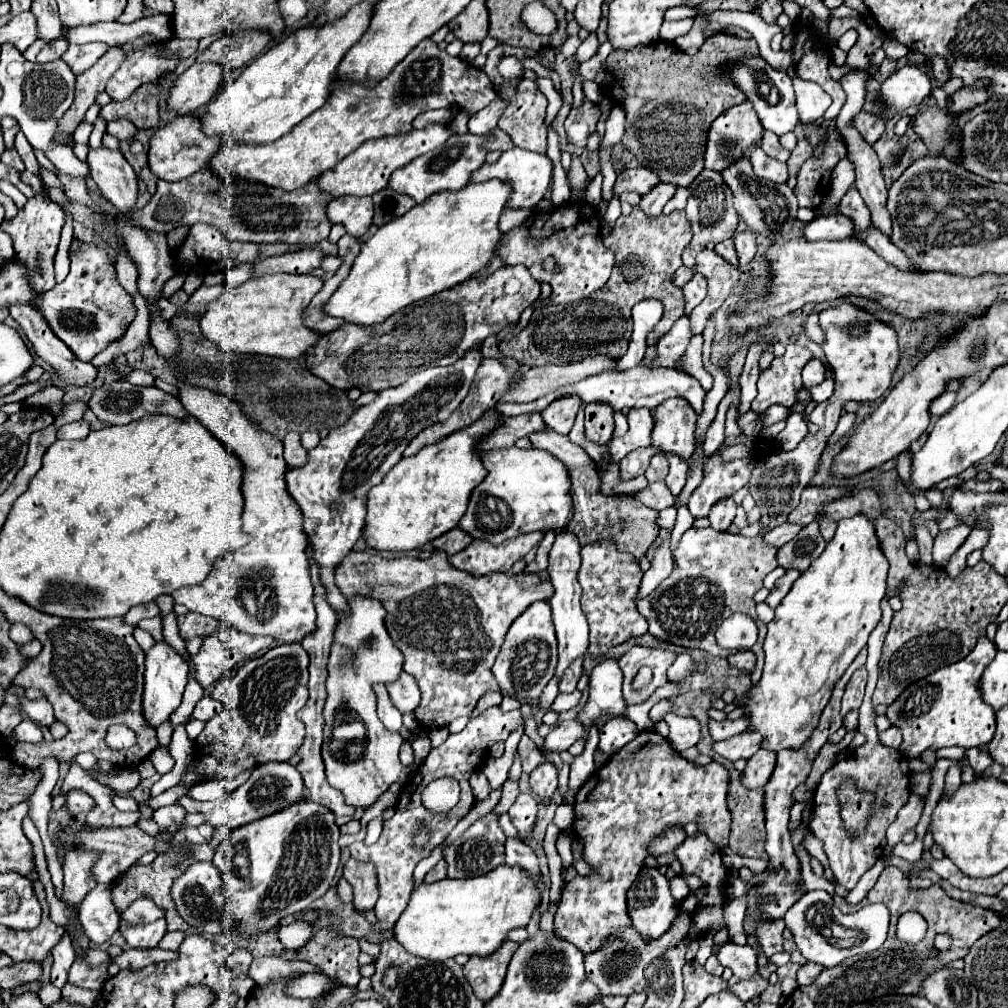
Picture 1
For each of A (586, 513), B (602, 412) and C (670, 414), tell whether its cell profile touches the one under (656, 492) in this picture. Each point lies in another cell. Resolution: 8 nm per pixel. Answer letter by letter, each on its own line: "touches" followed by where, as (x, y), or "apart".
A: touches (644, 505)
B: apart
C: apart

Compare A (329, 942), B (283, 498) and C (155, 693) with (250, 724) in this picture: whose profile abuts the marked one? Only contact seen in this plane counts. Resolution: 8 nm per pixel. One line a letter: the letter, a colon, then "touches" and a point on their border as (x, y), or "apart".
A: apart
B: touches (288, 643)
C: apart

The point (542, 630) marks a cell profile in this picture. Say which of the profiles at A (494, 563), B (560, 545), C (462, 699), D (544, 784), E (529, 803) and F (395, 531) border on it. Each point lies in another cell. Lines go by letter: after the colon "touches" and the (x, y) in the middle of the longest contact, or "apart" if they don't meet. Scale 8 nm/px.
A: apart
B: touches (555, 636)
C: touches (504, 640)
D: apart
E: apart
F: apart

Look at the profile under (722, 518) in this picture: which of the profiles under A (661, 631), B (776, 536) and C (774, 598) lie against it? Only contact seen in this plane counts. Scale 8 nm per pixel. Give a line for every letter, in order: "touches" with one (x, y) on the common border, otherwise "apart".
A: touches (718, 530)
B: apart
C: apart

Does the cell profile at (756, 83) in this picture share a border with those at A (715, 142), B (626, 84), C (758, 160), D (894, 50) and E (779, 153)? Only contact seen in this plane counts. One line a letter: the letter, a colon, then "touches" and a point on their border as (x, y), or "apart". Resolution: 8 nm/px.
A: touches (756, 113)
B: touches (736, 81)
C: apart
D: apart
E: touches (772, 132)

